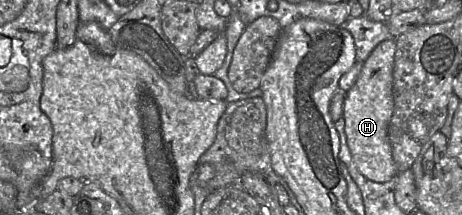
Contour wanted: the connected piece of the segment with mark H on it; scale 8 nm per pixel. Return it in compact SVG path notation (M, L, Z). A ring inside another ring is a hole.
M395 39L380 42L363 61L355 84L346 92L343 116L345 134L352 158L359 172L367 179L383 183L398 174L388 138L388 124L393 113L393 66Z

